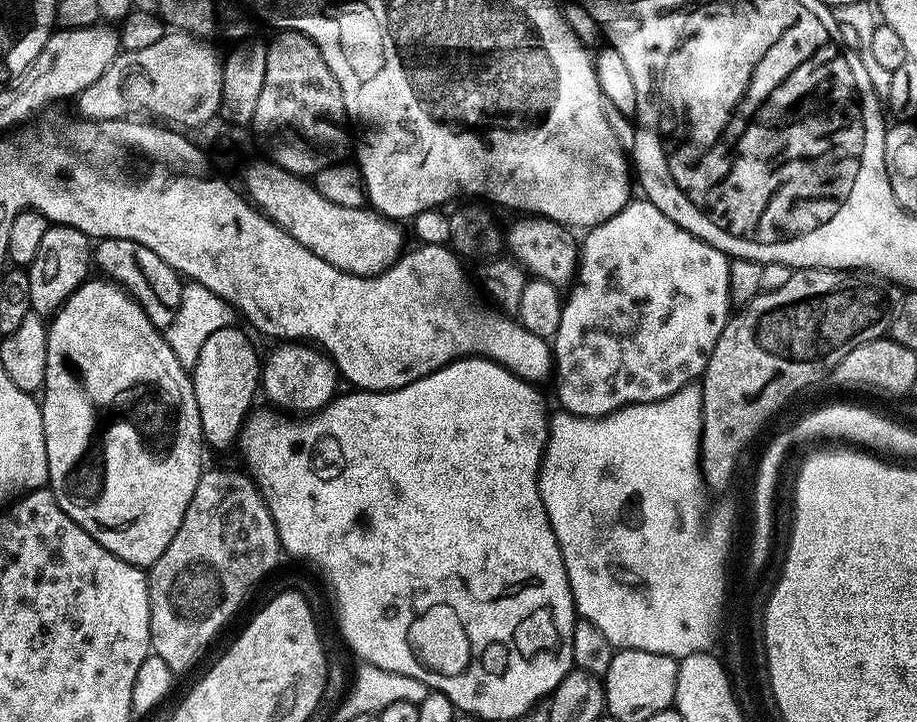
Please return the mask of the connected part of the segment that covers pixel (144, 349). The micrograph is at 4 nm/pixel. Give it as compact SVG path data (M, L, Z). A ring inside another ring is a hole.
M89 278L70 294L64 307L51 317L48 324L48 349L46 350L46 378L39 401L44 427L44 445L48 459L48 484L56 496L60 509L66 513L82 530L86 530L106 550L110 550L118 558L137 566L150 566L162 558L166 546L174 542L174 534L178 534L178 526L182 526L182 518L186 514L186 506L190 506L190 498L194 498L194 490L200 481L202 465L200 465L200 448L202 449L202 433L200 431L200 415L198 402L194 394L194 386L189 369L174 358L174 350L170 350L168 337L161 329L155 328L144 308L132 296L129 296L119 284L113 284L107 278Z

